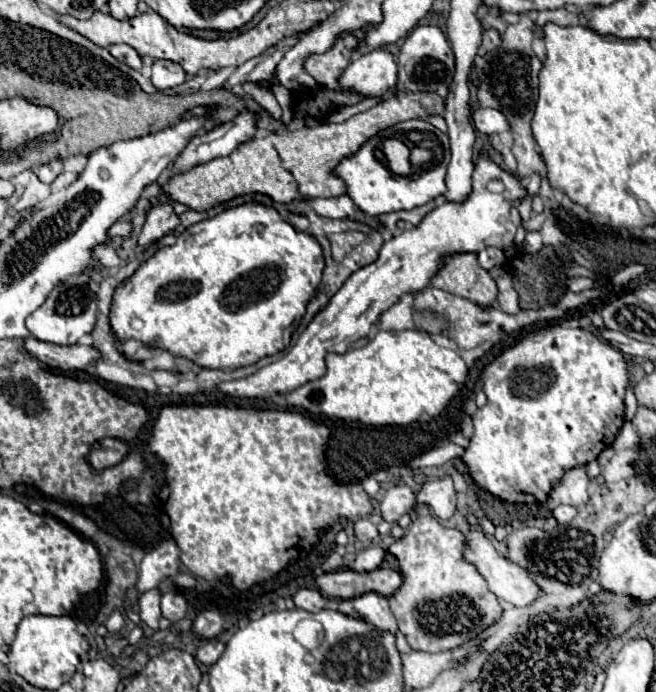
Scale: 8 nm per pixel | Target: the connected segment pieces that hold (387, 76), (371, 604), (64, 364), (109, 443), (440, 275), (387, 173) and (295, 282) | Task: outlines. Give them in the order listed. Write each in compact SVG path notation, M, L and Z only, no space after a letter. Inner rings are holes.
M374 50L350 60L348 68L338 78L338 88L364 98L380 98L396 86L396 80L398 68L394 56L386 50Z
M366 592L362 596L350 598L350 600L342 600L340 608L342 614L346 616L360 616L362 620L374 624L378 630L388 630L388 632L396 632L396 620L388 608L388 598L378 596L376 592Z
M34 336L24 338L24 350L28 356L40 360L42 364L70 372L70 370L84 370L84 366L90 360L100 360L100 352L92 346L58 346L58 344L46 344L42 340L34 340Z
M110 438L110 440L104 440L98 448L94 448L90 452L90 464L94 468L102 470L102 468L110 468L110 466L120 464L126 456L128 456L128 444L124 440Z
M474 252L446 256L440 270L432 278L432 286L470 298L480 306L490 306L498 296L496 282L478 264Z
M406 120L400 124L394 124L392 128L386 128L382 132L378 132L376 136L368 138L358 152L354 152L352 156L346 156L340 160L340 164L334 168L334 174L344 182L346 186L346 194L352 198L352 202L368 216L382 216L388 212L396 212L396 210L412 210L416 206L422 206L430 200L434 200L436 196L442 196L442 192L446 190L444 184L444 176L446 176L446 160L450 160L450 150L448 150L448 136L442 134L438 128L434 128L432 124L428 124L426 120ZM408 132L422 132L424 134L424 144L428 150L432 150L434 158L426 164L422 164L418 170L414 170L410 176L394 176L392 170L380 162L378 154L382 150L382 142L390 136L406 136Z
M256 202L242 204L242 206L236 206L236 208L228 208L228 210L220 212L214 218L202 220L202 222L186 228L178 236L174 246L160 248L130 278L126 278L114 290L114 298L112 298L112 304L110 304L110 328L112 328L112 332L114 332L114 336L116 336L116 340L120 344L126 342L126 340L136 338L148 348L164 348L172 356L188 358L188 360L192 360L194 364L198 364L202 368L210 368L210 370L244 368L244 366L256 364L264 356L278 354L280 350L284 350L290 344L290 338L292 338L292 332L296 328L296 322L302 318L302 312L306 312L306 300L310 300L310 296L314 296L314 288L318 288L318 280L322 278L322 268L324 268L322 248L314 240L314 236L310 236L306 232L298 232L274 208L268 208L268 206L256 204Z

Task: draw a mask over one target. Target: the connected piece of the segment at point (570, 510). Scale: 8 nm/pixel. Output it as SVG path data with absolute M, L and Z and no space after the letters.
M556 506L554 508L554 518L560 522L560 524L566 524L566 522L570 522L574 516L576 516L576 508L574 506Z

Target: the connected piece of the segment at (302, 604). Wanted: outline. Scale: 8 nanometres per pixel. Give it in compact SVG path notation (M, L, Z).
M300 588L294 594L294 604L296 604L296 608L302 608L306 612L320 612L324 608L324 604L326 604L326 598L318 590Z

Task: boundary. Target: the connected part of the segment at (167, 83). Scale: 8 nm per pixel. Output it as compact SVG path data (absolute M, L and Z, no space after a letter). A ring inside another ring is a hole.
M154 60L152 64L152 84L156 90L168 90L180 86L186 80L186 72L180 64L172 60Z

